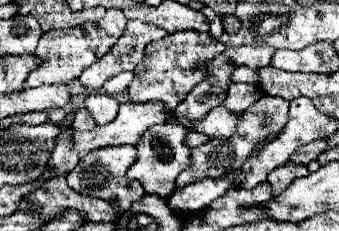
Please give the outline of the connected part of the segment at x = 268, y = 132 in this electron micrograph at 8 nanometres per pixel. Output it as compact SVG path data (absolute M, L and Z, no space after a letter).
M270 95L260 97L252 107L248 107L240 115L234 137L228 137L228 139L210 139L206 145L200 145L200 147L192 149L190 169L186 169L186 171L182 171L178 175L176 185L178 187L184 187L184 185L188 185L192 181L200 181L204 177L214 177L216 179L216 177L226 175L228 171L240 169L242 167L242 161L246 161L250 157L250 153L260 143L264 143L266 139L276 137L276 135L282 133L284 125L288 123L288 107L290 107L290 103L286 103L282 97L270 97Z

